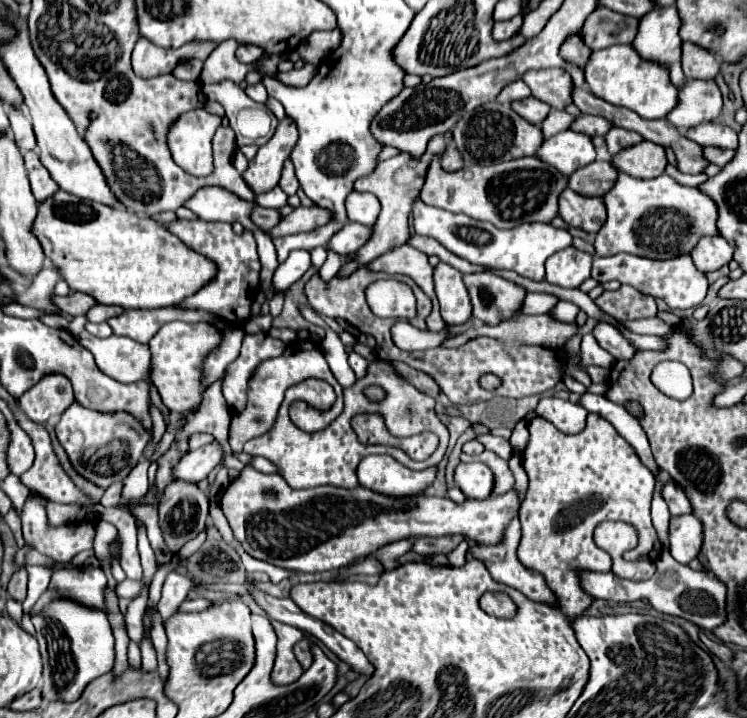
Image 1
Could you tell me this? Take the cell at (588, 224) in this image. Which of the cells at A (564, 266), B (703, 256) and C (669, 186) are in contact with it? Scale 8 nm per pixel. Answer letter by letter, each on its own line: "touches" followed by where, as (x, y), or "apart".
A: apart
B: apart
C: touches (605, 213)

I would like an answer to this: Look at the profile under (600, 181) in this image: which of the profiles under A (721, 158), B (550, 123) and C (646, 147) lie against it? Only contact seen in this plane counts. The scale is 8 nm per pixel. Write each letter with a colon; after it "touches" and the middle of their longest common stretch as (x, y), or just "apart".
A: apart
B: apart
C: touches (613, 166)

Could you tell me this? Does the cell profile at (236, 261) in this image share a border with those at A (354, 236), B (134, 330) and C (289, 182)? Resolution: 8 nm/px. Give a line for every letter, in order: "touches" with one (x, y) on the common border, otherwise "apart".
A: apart
B: touches (195, 310)
C: apart

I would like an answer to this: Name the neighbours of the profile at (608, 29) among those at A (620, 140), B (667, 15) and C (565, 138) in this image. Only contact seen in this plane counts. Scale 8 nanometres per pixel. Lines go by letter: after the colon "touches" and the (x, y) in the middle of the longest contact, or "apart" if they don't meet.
A: apart
B: touches (636, 31)
C: apart

